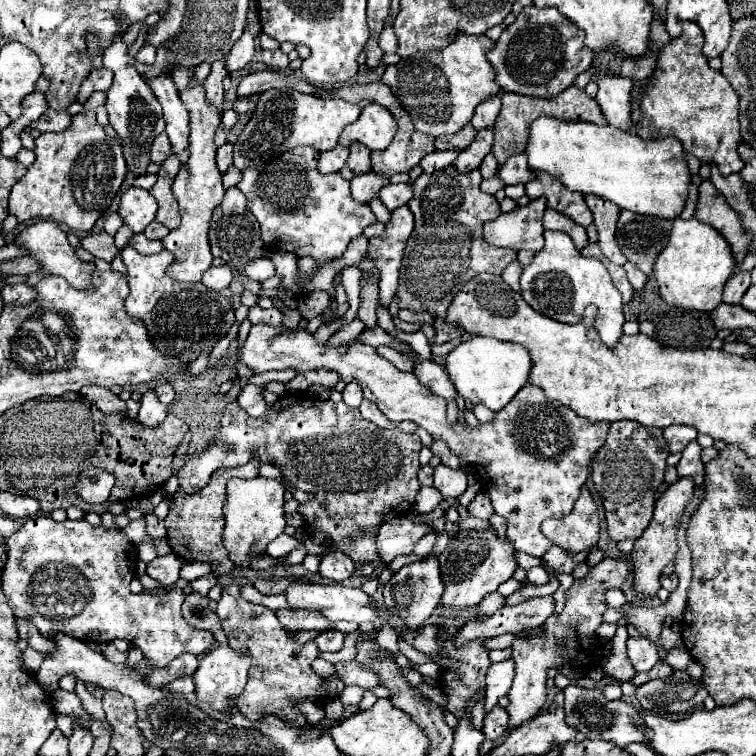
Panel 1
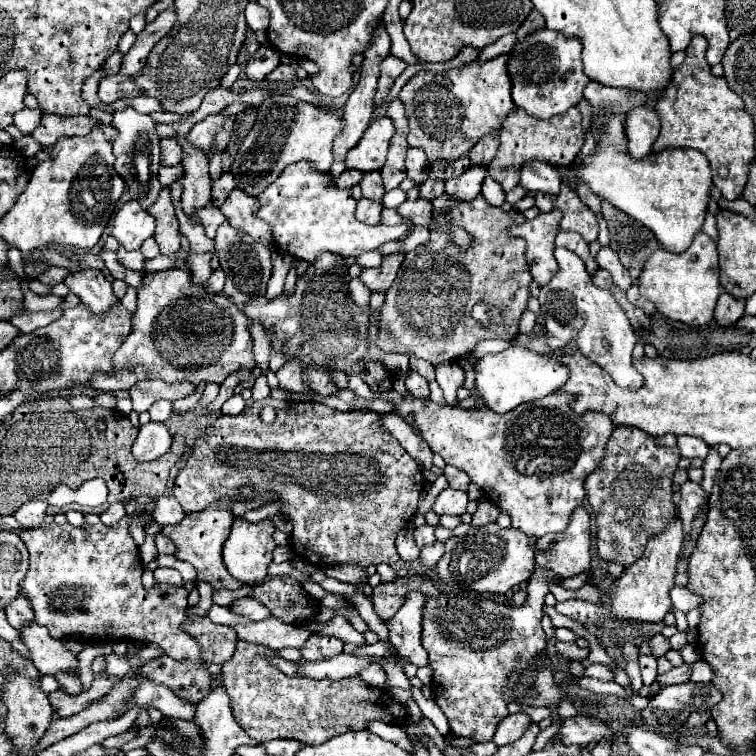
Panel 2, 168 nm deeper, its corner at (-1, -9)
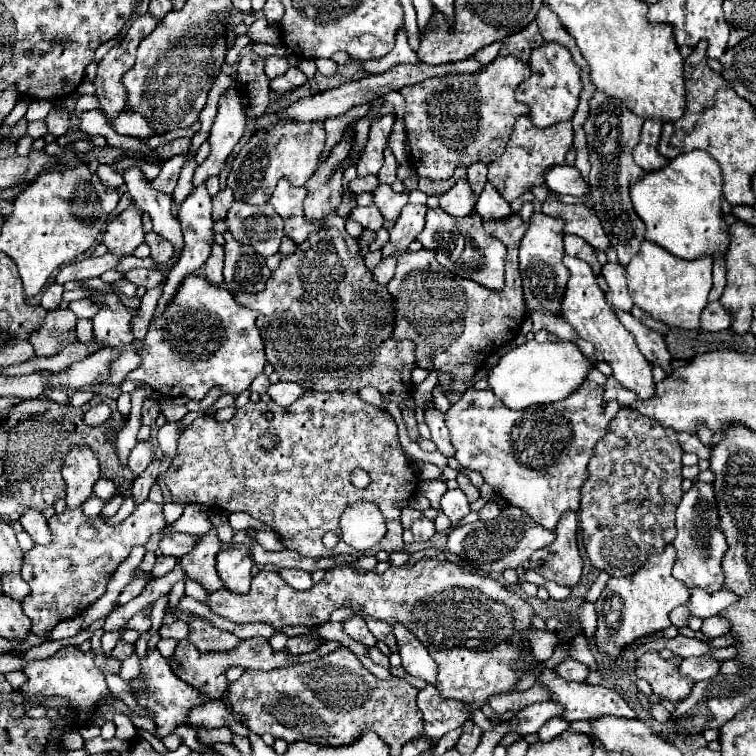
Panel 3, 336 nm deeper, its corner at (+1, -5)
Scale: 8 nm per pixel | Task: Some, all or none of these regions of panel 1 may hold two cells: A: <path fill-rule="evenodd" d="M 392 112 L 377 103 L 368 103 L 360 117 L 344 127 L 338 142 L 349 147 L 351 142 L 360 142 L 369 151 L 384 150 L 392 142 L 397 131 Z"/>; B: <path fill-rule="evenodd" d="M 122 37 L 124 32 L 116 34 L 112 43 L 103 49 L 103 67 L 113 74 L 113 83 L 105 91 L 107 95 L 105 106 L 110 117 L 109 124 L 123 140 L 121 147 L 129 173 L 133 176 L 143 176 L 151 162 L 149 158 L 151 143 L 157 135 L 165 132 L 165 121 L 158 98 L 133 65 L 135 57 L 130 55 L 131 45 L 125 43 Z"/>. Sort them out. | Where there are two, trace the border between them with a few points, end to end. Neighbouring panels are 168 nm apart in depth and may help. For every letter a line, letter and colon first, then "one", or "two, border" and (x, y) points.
A: one
B: one

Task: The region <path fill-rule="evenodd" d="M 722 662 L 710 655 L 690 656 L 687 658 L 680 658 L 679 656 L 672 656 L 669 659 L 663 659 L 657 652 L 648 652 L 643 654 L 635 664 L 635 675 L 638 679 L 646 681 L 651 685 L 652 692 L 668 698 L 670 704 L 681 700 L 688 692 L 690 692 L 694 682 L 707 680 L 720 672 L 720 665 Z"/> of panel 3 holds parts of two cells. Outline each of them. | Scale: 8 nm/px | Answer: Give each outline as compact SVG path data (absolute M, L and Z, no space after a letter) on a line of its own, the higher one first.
M648 652L637 659L635 675L650 684L653 693L668 698L673 705L686 696L694 685L694 680L679 675L681 660L674 655L664 660L659 653Z
M710 655L690 656L682 658L679 664L678 672L683 678L699 682L707 680L720 672L722 662Z

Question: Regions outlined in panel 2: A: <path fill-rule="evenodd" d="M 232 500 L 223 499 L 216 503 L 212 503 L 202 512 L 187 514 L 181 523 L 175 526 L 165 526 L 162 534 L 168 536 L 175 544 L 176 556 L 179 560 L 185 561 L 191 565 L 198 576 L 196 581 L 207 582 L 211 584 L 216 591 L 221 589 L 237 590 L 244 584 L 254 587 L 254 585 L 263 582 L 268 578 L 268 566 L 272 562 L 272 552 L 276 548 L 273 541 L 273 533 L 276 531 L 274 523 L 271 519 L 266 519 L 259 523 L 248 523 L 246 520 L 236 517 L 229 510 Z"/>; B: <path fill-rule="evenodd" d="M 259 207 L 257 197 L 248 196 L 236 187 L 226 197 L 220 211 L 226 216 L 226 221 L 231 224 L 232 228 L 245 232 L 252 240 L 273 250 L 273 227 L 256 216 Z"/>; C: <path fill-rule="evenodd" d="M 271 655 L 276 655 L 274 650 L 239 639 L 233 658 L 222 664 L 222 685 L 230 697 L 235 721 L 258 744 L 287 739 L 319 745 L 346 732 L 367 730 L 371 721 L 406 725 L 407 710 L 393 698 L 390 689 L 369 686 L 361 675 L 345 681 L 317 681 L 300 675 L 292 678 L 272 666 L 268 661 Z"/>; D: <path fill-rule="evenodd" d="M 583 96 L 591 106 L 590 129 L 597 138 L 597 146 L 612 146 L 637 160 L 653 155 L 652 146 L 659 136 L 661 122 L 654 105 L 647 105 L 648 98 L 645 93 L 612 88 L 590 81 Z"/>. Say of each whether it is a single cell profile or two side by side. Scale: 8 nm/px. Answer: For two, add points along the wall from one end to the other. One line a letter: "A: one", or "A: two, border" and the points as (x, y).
A: two, border (235, 518), (222, 544), (221, 556), (224, 567), (243, 584)
B: one
C: one
D: two, border (646, 105), (632, 108), (622, 119), (622, 130), (625, 134), (628, 152)

